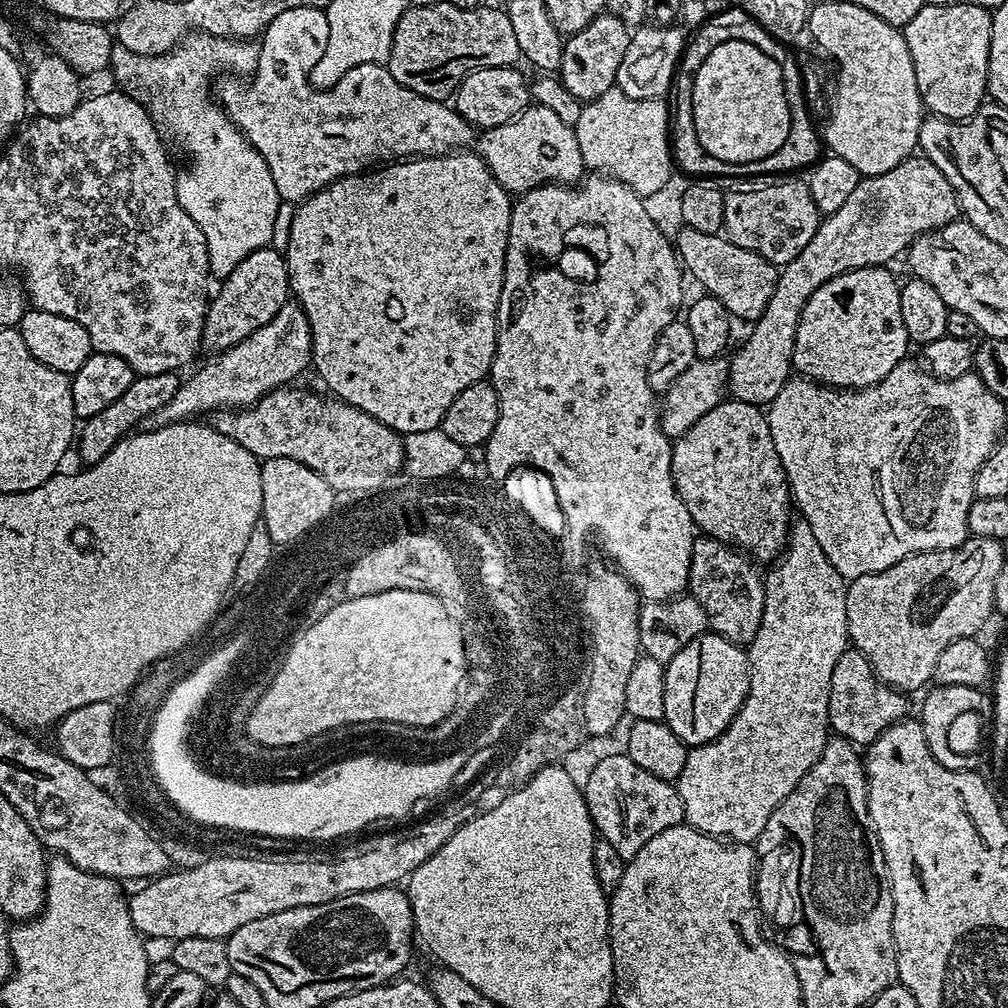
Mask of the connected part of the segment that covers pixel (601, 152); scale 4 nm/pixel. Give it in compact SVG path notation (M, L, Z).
M614 87L587 101L574 127L578 150L582 150L589 169L612 175L630 185L642 198L654 196L667 186L674 173L674 161L670 147L670 108L663 99L630 98Z

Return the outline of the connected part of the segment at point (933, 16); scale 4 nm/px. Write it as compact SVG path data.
M928 2L918 10L918 14L914 14L914 18L910 18L902 31L914 62L914 78L918 82L921 105L931 115L947 120L965 120L979 112L988 90L992 12L982 6L934 6Z

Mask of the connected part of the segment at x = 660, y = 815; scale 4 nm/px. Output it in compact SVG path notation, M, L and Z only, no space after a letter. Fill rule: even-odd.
M626 754L602 757L582 780L582 791L599 839L610 842L625 862L632 860L662 830L685 823L679 787L673 781L650 774L650 770L642 770Z

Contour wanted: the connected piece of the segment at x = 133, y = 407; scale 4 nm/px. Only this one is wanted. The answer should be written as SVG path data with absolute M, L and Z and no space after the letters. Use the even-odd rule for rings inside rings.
M176 372L136 376L130 382L130 390L126 390L126 394L118 398L118 402L110 402L106 410L98 410L98 414L87 417L78 428L78 448L80 444L81 460L79 463L84 466L97 464L99 460L106 458L106 454L110 454L115 444L135 429L132 428L135 424L143 425L144 419L154 414L154 410L162 410L162 406L166 406L166 402L174 398L174 394L181 386L182 380L178 377Z

